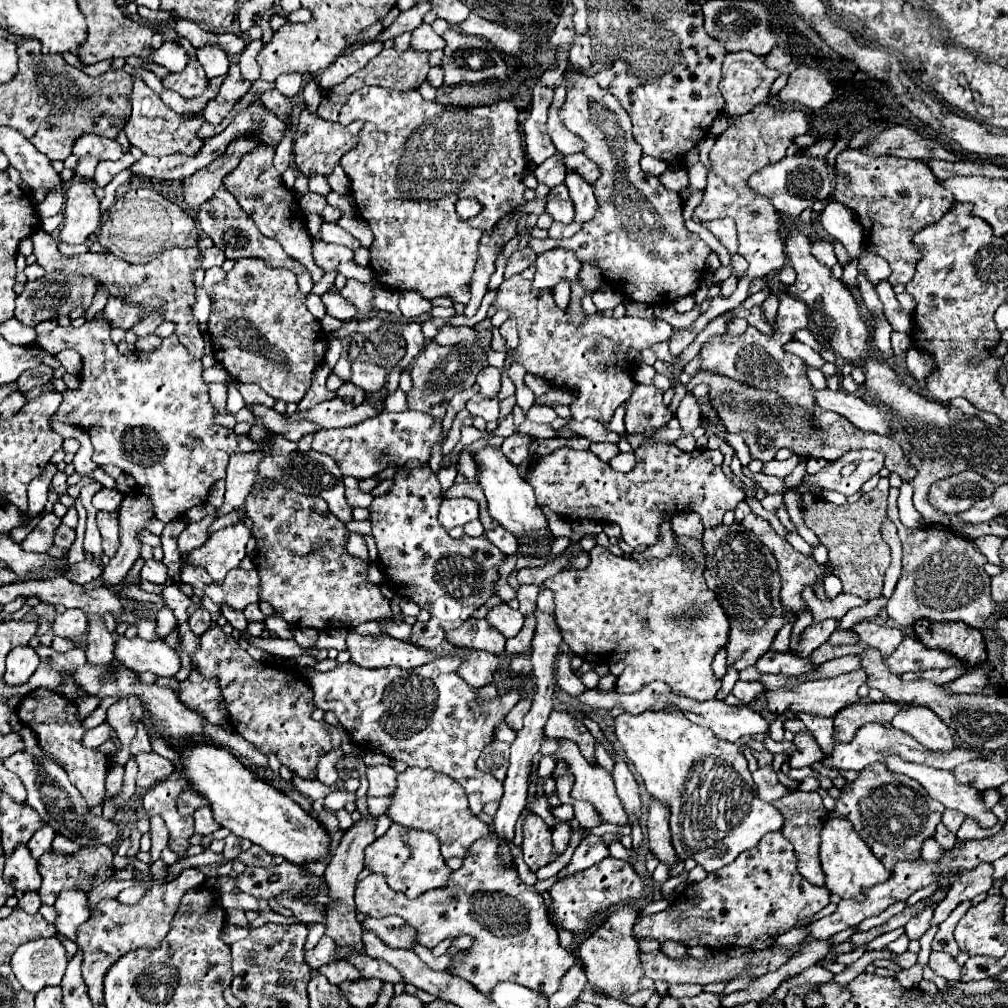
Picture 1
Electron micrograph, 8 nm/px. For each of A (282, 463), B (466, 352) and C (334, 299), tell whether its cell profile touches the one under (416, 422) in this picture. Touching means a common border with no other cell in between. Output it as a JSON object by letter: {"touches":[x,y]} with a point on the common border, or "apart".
{"A":{"touches":[331,457]},"B":{"touches":[426,413]},"C":"apart"}

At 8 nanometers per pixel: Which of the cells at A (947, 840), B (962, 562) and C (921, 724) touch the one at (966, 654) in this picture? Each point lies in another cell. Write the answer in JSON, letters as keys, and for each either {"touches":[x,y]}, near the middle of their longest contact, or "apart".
{"A":"apart","B":{"touches":[947,621]},"C":"apart"}

